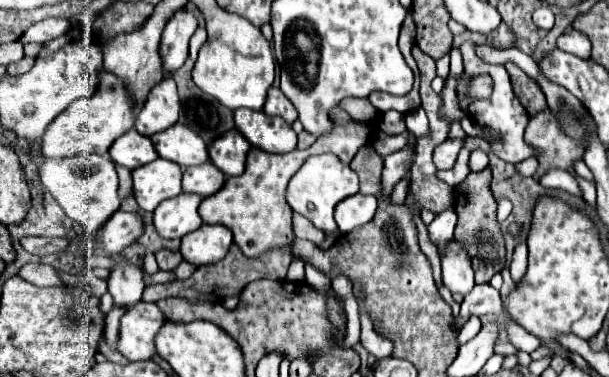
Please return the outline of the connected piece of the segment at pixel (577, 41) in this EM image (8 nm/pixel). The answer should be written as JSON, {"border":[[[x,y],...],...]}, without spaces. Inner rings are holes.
{"border":[[[570,29],[566,31],[560,39],[558,39],[558,47],[566,53],[572,53],[580,59],[590,59],[590,43],[588,43],[588,37],[584,37],[584,33],[576,31],[576,29]]]}

